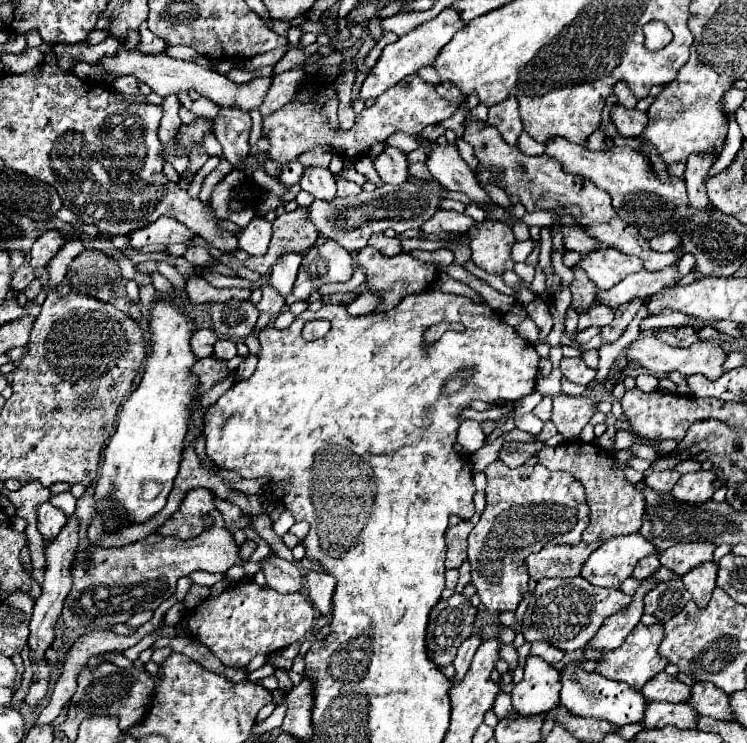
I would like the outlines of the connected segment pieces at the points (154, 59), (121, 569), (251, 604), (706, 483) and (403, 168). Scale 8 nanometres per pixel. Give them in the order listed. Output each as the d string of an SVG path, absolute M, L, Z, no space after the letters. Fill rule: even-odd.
M122 44L118 48L118 54L114 56L106 56L102 60L98 60L98 66L106 72L112 72L116 76L122 74L132 74L136 76L140 82L146 82L152 92L160 94L160 96L170 96L170 94L178 94L178 92L190 92L196 90L198 94L202 94L204 98L212 100L218 106L226 106L226 108L238 108L244 112L252 112L258 110L264 102L264 96L270 90L272 80L270 78L254 78L250 82L244 84L236 84L232 80L228 80L226 76L214 72L212 68L204 68L196 62L184 62L184 60L174 60L168 58L166 54L158 54L158 56L150 56L150 54L142 54L138 50L126 50L126 46Z
M214 512L216 522L214 526L202 534L202 538L192 538L192 540L180 540L174 536L162 536L162 534L150 534L134 544L122 546L122 548L78 548L76 560L72 566L72 590L64 602L62 610L62 620L66 628L70 630L98 630L106 628L112 624L124 624L128 622L134 614L146 612L146 610L156 610L166 598L170 598L176 590L176 580L180 576L188 576L196 570L204 572L226 572L234 564L242 564L238 560L238 546L232 540L232 534L224 528L220 520L220 512Z
M244 582L232 584L232 588L224 590L218 598L198 604L188 614L188 630L206 644L224 666L244 668L258 654L268 656L302 640L314 620L316 610L304 594L280 594L272 588L260 588L256 582Z
M698 470L698 472L688 472L684 476L680 476L680 480L676 482L676 486L672 488L672 496L678 502L686 502L686 504L704 504L712 498L714 488L712 488L712 480L716 478L714 472L706 472L706 470Z
M386 146L384 152L374 158L374 168L386 184L402 184L408 178L406 154L394 146Z

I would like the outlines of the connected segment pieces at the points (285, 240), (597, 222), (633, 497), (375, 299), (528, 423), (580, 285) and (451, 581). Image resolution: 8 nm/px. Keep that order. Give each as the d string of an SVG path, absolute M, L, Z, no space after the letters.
M296 208L294 212L284 212L276 216L272 222L272 240L268 246L268 252L264 256L248 256L244 262L244 268L266 274L276 264L276 260L290 252L306 252L314 246L318 232L306 218L302 218L302 208Z
M466 110L466 120L464 120L464 136L462 136L476 152L478 160L482 166L502 172L502 188L512 196L520 196L520 202L526 206L526 212L532 210L546 210L546 212L560 212L560 214L572 214L580 226L588 228L588 234L592 234L596 240L600 240L604 246L618 248L624 254L634 254L640 260L644 260L646 270L660 270L664 266L676 264L678 256L674 252L654 252L650 248L650 242L642 238L636 230L636 226L626 224L616 208L610 202L610 196L594 186L588 178L566 174L554 158L542 154L542 156L528 156L518 150L518 146L508 144L498 128L488 126L482 120L472 118L472 112Z
M566 440L560 446L544 448L538 454L538 462L546 466L548 470L564 470L570 472L576 480L580 480L586 488L586 498L590 506L590 524L582 534L582 542L592 544L592 542L604 542L614 536L624 536L624 534L634 534L642 526L642 514L646 508L644 496L624 478L622 470L612 470L614 460L610 452L582 442L582 440Z
M362 292L354 302L348 304L348 310L350 314L368 314L368 312L374 312L376 306L380 304L380 296L378 292Z
M532 412L530 414L524 414L522 418L516 418L516 428L526 430L530 434L540 434L542 432L542 426L544 426L544 422L540 418L536 418Z
M572 266L572 272L574 272L574 280L570 284L570 292L572 292L570 308L584 312L596 302L598 288L586 278L586 272L580 266Z
M446 570L446 588L442 592L442 598L450 598L458 584L458 570Z

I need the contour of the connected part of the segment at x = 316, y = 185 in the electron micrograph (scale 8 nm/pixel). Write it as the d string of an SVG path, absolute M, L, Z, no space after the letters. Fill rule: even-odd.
M304 168L300 178L300 188L310 192L314 198L332 200L336 196L336 180L328 168Z

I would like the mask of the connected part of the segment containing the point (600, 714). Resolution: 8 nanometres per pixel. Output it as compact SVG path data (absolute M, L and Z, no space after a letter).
M568 666L566 670L560 672L562 680L562 690L560 690L560 704L568 708L572 714L574 712L590 712L594 718L604 718L616 726L624 724L634 724L642 720L642 710L646 708L646 700L638 690L632 690L624 682L614 682L608 680L596 672L586 672L576 666Z

